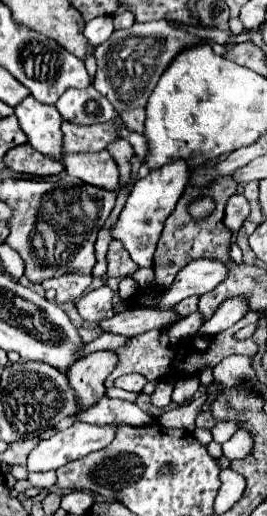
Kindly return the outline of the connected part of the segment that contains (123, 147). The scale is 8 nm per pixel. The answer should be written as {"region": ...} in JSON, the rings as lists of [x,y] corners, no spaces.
{"region":[[[121,139],[121,141],[111,143],[111,145],[107,147],[107,151],[109,151],[109,153],[113,155],[113,159],[117,161],[119,171],[121,171],[121,187],[125,187],[127,181],[129,181],[129,171],[131,171],[129,159],[131,159],[131,155],[133,155],[133,147],[131,147],[125,139]]]}

